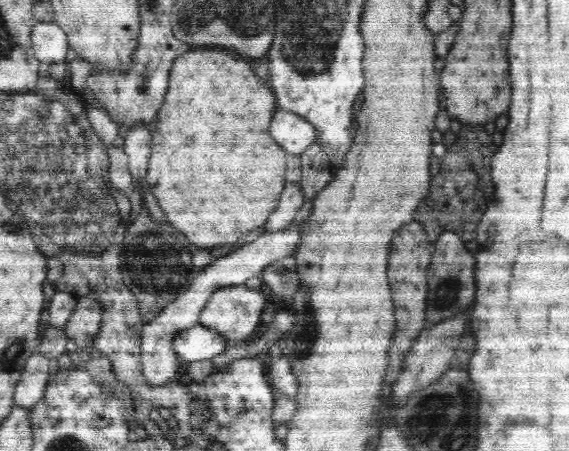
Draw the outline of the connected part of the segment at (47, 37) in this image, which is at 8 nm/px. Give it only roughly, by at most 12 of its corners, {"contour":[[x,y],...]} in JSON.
{"contour":[[57,22],[35,23],[33,55],[51,65],[70,60],[68,35]]}

